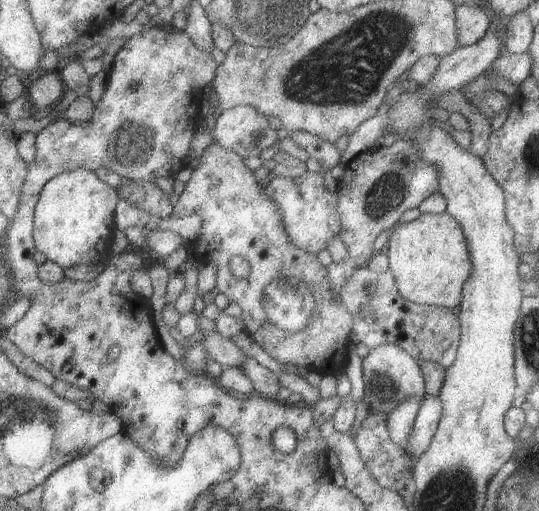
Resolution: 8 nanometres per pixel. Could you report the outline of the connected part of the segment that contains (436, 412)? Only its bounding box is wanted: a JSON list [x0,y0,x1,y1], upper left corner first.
[404,396,443,461]

